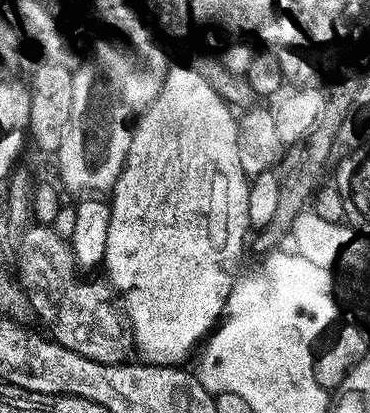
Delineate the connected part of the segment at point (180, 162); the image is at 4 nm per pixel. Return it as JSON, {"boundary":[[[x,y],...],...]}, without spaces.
{"boundary":[[[182,65],[182,67],[174,66],[167,78],[165,78],[165,84],[161,89],[161,95],[157,98],[149,108],[146,109],[145,114],[140,116],[136,120],[135,126],[132,128],[133,140],[131,141],[131,149],[129,150],[129,156],[125,161],[125,167],[121,171],[121,175],[117,178],[117,183],[111,189],[111,206],[109,209],[110,225],[109,236],[107,237],[107,253],[105,254],[105,262],[103,264],[104,270],[109,270],[109,276],[107,276],[108,282],[115,288],[118,296],[125,295],[125,303],[123,299],[123,307],[127,312],[127,322],[133,333],[133,341],[136,350],[141,351],[141,355],[146,364],[155,367],[179,367],[188,364],[188,359],[192,357],[193,350],[195,352],[214,334],[215,328],[222,322],[223,316],[227,311],[227,304],[229,302],[229,295],[233,292],[233,284],[235,282],[235,275],[232,275],[229,270],[236,265],[241,259],[241,254],[245,251],[245,231],[250,230],[249,226],[249,183],[247,177],[243,173],[243,169],[239,165],[239,119],[235,114],[234,108],[223,101],[223,97],[219,97],[219,93],[215,93],[215,89],[211,89],[211,85],[207,85],[207,81],[203,81],[203,77],[199,77],[199,73],[195,73],[193,68],[188,65]]]}

